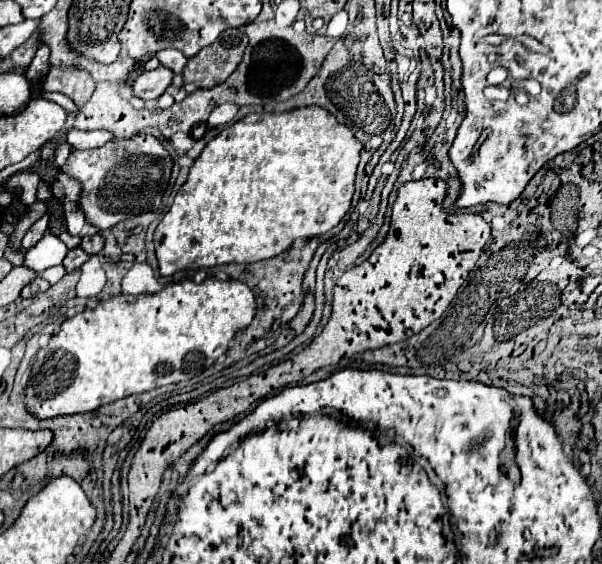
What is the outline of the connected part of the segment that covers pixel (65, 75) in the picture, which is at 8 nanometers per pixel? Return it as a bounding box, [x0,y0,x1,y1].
[41,66,95,108]

